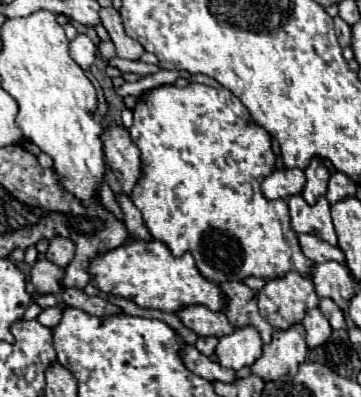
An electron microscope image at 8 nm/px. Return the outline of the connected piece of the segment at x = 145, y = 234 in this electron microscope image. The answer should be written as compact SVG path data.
M123 193L117 197L117 201L119 201L121 209L123 209L125 225L127 225L127 229L131 231L131 235L133 235L137 241L151 241L153 237L151 237L151 233L149 233L149 229L147 229L147 225L145 225L145 221L143 221L143 217L141 217L141 211L133 205L133 201L131 201L127 195L123 195Z

